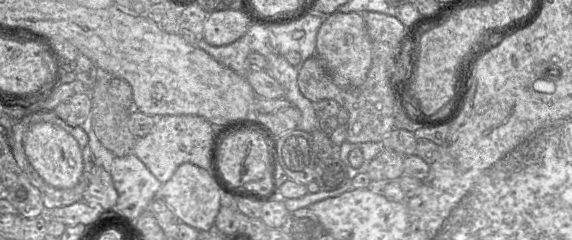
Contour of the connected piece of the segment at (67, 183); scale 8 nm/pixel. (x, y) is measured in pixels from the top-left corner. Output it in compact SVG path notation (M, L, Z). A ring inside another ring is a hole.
M35 123L23 136L26 158L37 174L57 189L75 187L84 171L82 149L76 139L61 127L52 123Z

